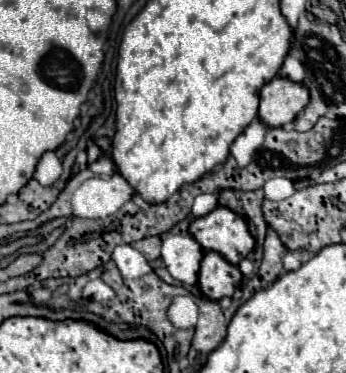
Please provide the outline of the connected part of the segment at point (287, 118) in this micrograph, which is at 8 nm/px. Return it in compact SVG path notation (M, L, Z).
M273 78L261 88L259 94L259 120L269 126L285 126L307 106L309 92L303 84L295 84L287 78Z

